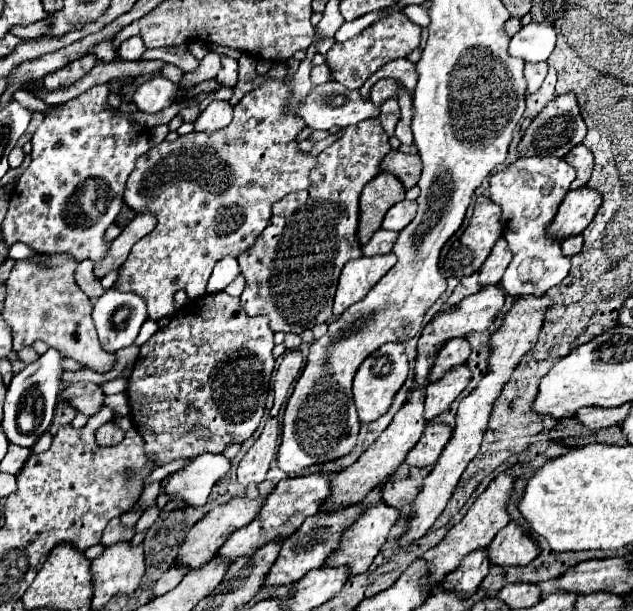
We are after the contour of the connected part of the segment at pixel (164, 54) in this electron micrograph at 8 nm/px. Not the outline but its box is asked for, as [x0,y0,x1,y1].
[140,47,196,73]

